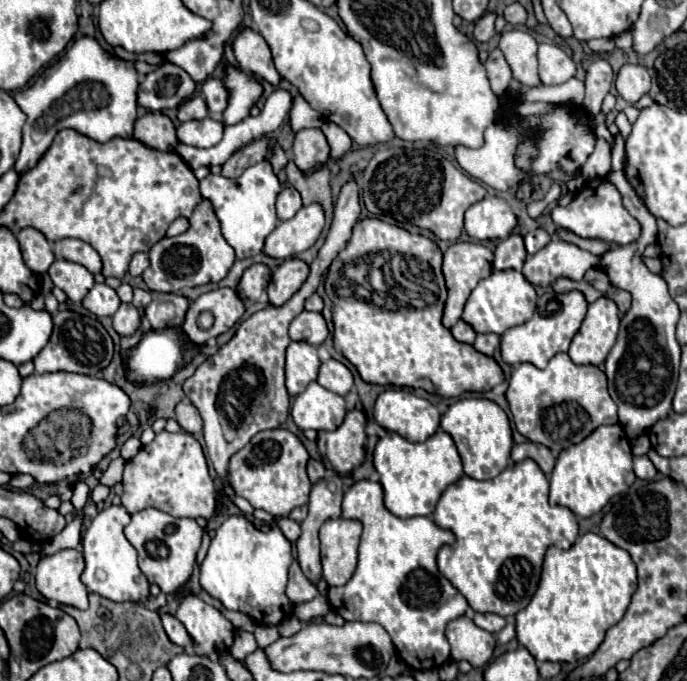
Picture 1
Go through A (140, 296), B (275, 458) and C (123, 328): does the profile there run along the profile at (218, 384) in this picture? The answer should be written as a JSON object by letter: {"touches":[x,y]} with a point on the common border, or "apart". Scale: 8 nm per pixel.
{"A":"apart","B":{"touches":[239,450]},"C":"apart"}

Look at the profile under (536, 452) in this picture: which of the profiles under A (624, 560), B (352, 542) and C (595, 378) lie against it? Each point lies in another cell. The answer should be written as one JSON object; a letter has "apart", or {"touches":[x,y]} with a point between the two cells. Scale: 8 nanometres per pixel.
{"A":"apart","B":"apart","C":{"touches":[542,444]}}

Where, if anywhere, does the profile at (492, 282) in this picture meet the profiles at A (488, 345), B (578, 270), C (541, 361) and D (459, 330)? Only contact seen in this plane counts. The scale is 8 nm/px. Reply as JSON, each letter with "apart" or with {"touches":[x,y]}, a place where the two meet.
{"A":{"touches":[489,332]},"B":{"touches":[527,279]},"C":{"touches":[525,321]},"D":{"touches":[469,324]}}

